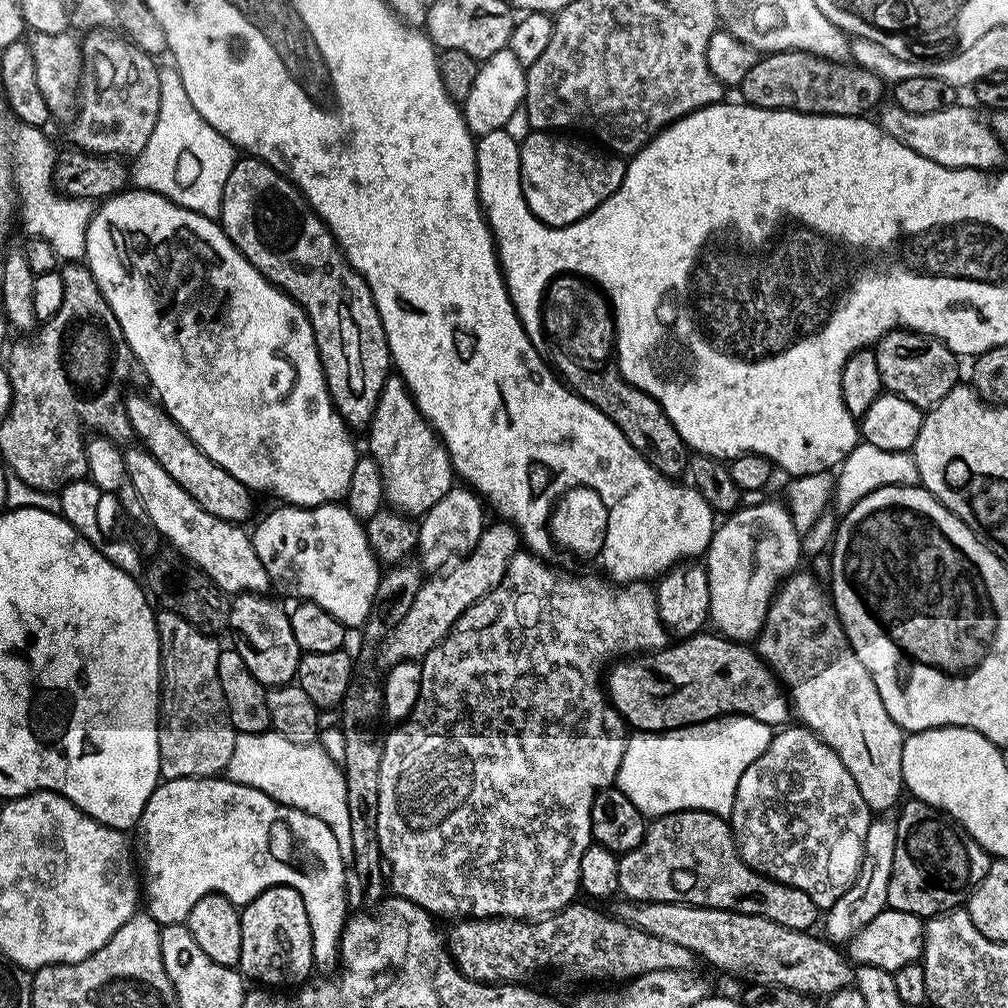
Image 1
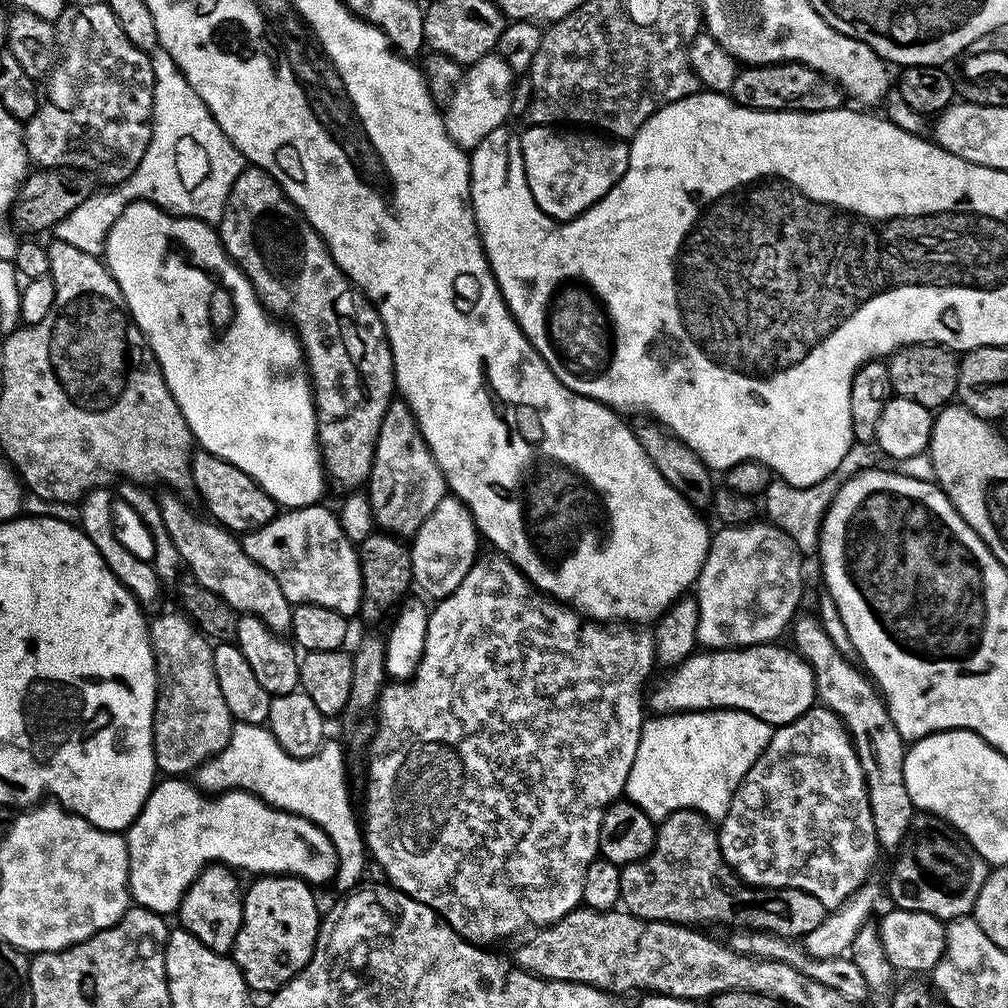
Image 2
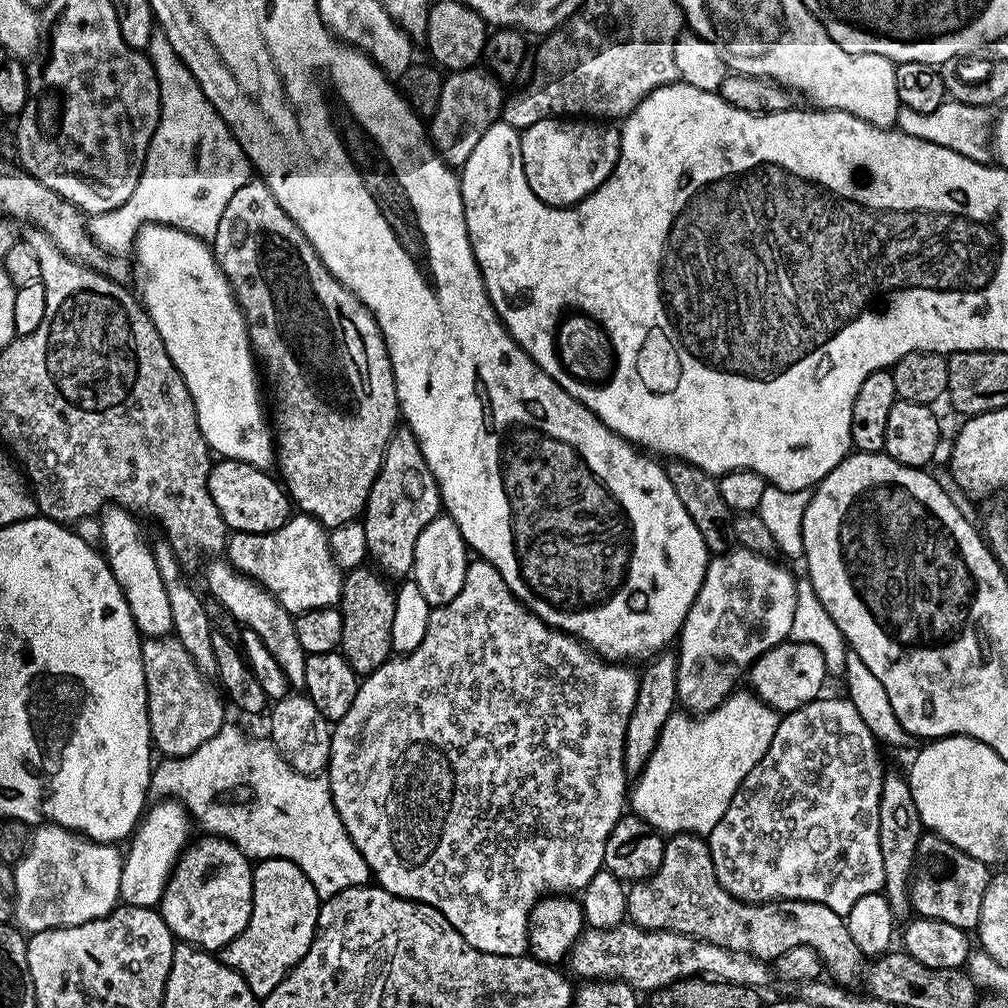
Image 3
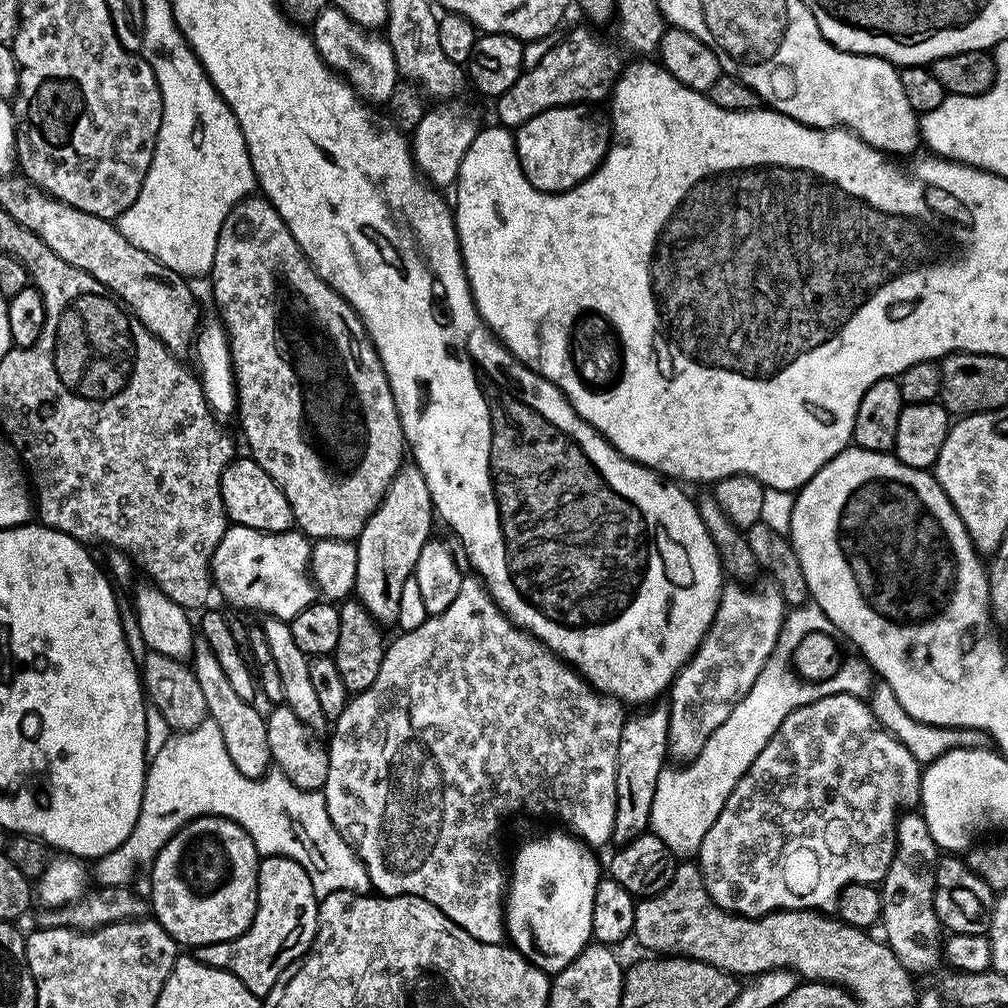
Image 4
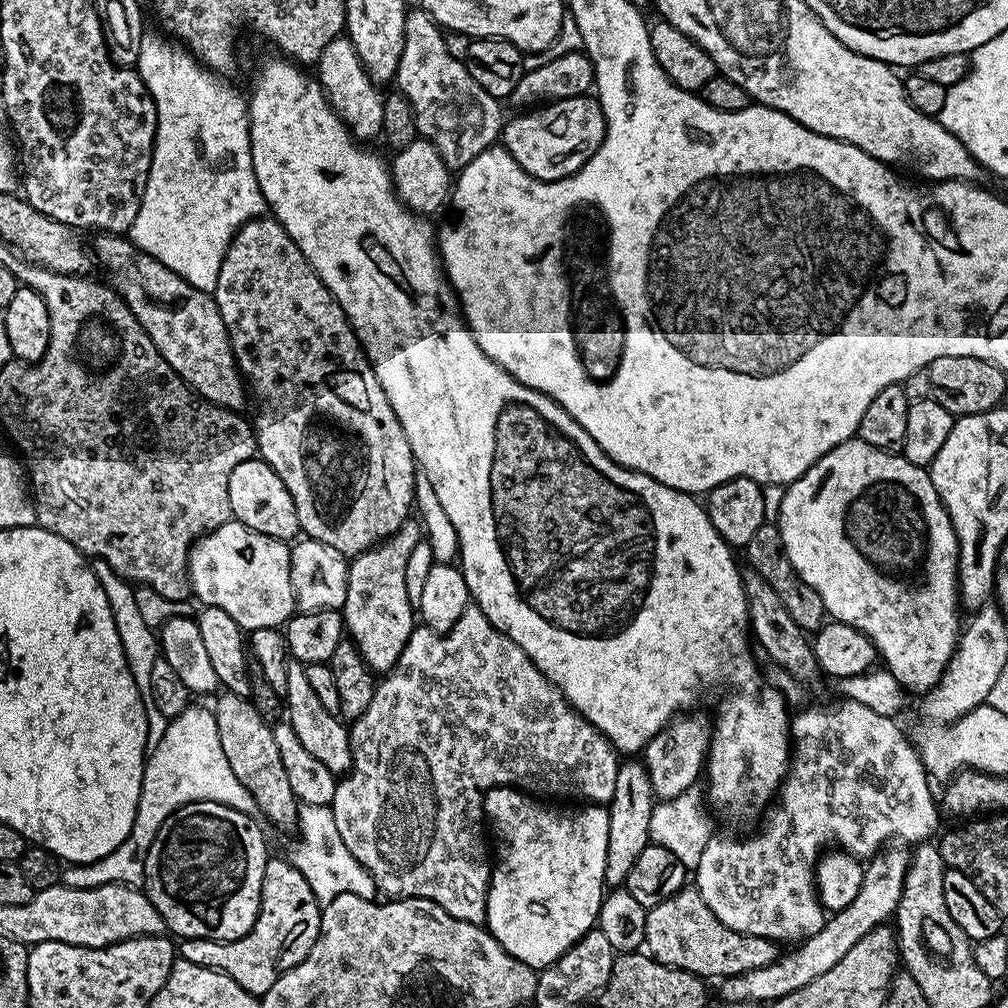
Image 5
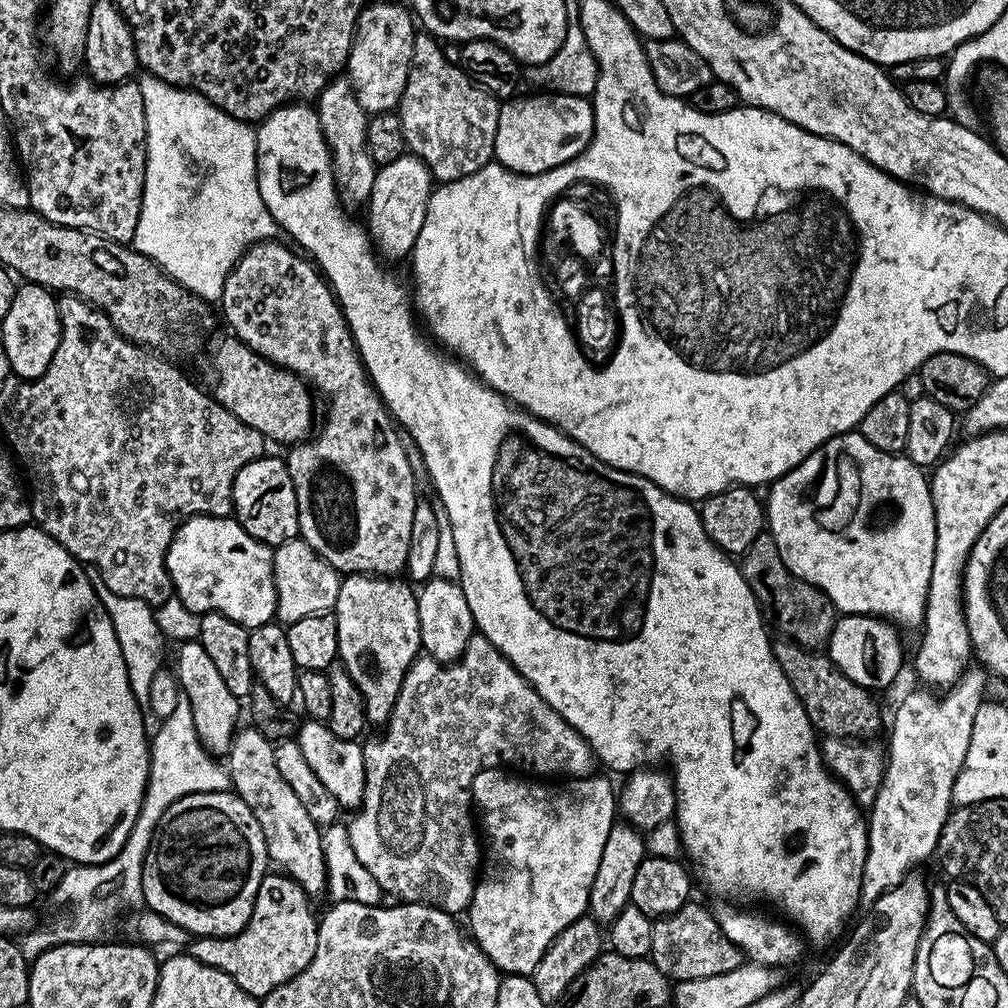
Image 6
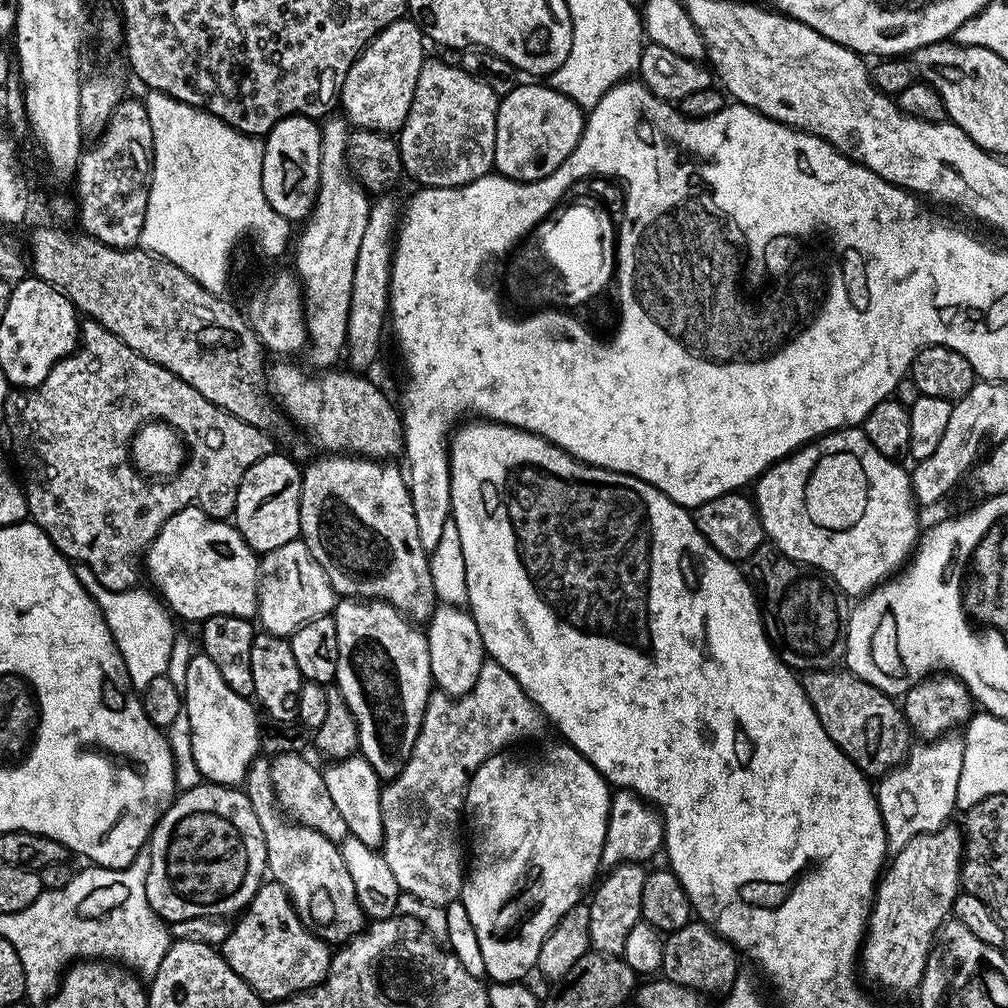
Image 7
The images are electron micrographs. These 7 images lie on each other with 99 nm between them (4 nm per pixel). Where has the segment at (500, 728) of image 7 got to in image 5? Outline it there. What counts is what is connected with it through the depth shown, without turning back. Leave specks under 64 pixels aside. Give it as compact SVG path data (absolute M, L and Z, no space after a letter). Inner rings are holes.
M469 606L462 614L462 618L458 618L458 622L454 622L454 626L449 632L443 634L435 632L433 628L423 626L413 627L410 638L406 642L406 646L402 650L402 654L398 654L398 662L394 662L392 669L377 683L374 690L374 698L370 698L370 706L366 710L366 714L362 714L358 719L351 721L350 724L350 746L352 747L352 767L347 773L339 777L336 789L334 790L334 798L330 805L334 814L334 822L338 826L338 834L342 834L342 842L346 842L346 850L350 850L350 854L354 854L354 858L358 858L358 862L368 871L374 878L377 889L381 893L385 892L388 898L422 898L434 902L436 905L442 906L451 917L458 918L460 921L470 922L471 924L483 925L485 923L485 904L488 901L488 884L492 881L493 865L490 863L490 844L486 839L486 828L484 815L484 793L486 784L488 788L502 788L511 786L521 790L527 790L529 793L535 794L540 798L556 798L552 796L573 796L573 801L591 802L593 804L607 805L614 794L614 782L618 778L618 753L604 735L601 734L595 726L590 722L586 722L586 718L578 716L570 705L568 699L542 674L542 670L538 670L538 666L534 666L534 662L530 662L527 654L520 649L518 642L514 642L505 632L499 632L493 624L486 618L486 614L482 614L482 610L475 606Z

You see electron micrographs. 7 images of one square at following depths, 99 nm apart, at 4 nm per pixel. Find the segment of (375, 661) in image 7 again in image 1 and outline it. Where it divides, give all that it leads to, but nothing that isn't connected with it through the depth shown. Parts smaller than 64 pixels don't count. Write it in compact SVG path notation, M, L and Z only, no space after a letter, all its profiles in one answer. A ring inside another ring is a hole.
M398 374L389 375L366 429L367 451L378 462L384 499L405 516L423 517L454 486L452 459L443 440L418 410L410 390Z

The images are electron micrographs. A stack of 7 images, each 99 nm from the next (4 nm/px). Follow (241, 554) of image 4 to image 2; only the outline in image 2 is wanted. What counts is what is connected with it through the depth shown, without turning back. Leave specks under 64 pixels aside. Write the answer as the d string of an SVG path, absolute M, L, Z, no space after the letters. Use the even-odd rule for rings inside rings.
M319 503L309 504L306 508L281 511L266 526L243 533L242 543L250 559L274 574L278 586L282 586L282 594L286 594L292 605L317 604L330 610L338 610L338 614L352 618L360 611L363 595L358 548L341 530L339 515L333 509L331 512L324 507L323 503Z

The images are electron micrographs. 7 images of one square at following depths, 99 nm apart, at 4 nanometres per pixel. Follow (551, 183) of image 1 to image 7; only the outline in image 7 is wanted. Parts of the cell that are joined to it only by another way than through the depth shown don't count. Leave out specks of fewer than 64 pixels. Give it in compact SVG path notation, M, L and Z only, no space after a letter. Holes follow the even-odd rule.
M544 82L517 83L510 94L499 97L496 119L495 171L509 180L541 180L546 178L578 146L584 133L586 112L570 97Z

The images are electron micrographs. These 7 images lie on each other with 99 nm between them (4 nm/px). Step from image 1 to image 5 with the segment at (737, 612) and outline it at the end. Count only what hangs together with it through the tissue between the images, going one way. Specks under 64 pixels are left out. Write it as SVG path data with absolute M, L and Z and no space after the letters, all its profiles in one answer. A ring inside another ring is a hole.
M680 714L676 719L671 720L664 729L658 734L654 734L654 738L650 738L650 742L642 749L642 763L646 774L650 778L650 786L652 787L652 795L657 801L673 800L689 791L693 787L692 784L696 779L701 779L702 771L706 766L706 755L708 753L708 742L710 739L710 720L704 716L688 716L692 714Z

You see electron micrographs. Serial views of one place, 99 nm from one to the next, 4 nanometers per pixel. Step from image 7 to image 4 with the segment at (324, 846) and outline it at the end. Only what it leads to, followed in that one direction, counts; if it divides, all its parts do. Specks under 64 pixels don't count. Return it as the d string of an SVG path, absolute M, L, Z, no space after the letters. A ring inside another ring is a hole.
M197 635L193 639L190 667L198 678L198 686L202 686L209 717L216 720L222 730L222 740L226 742L226 750L229 751L234 766L251 780L259 780L268 775L274 761L270 754L270 741L266 738L265 713L260 713L253 701L238 698L237 692L230 687L230 681L226 679L218 658L214 658L210 642L204 636Z

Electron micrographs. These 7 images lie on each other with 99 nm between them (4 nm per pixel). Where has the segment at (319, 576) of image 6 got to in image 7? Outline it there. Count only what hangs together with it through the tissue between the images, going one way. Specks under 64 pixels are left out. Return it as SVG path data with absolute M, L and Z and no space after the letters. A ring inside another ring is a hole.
M297 538L259 557L260 577L256 591L256 616L263 631L291 638L306 622L327 616L338 603L336 591L326 578L326 570L310 554L303 539Z

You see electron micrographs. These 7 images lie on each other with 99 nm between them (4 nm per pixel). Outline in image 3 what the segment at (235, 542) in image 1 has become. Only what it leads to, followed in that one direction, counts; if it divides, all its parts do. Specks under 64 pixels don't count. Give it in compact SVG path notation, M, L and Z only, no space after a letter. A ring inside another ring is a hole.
M227 559L213 560L216 561L208 568L207 595L212 595L224 607L223 611L234 617L237 624L254 630L254 634L258 634L258 638L266 642L266 650L274 654L274 662L282 666L282 674L286 674L289 685L296 690L303 689L308 653L302 650L302 642L298 642L298 630L293 613L285 610L278 598L266 591L258 581L236 571Z

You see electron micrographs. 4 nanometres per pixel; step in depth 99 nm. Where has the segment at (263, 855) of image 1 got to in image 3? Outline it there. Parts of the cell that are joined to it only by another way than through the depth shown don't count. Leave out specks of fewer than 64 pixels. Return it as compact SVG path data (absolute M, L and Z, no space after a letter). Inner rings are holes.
M171 798L161 799L153 808L151 805L145 811L136 831L127 841L128 852L126 848L122 856L124 865L120 879L120 900L124 904L139 908L156 908L159 905L172 868L189 843L188 820L190 824L188 809L181 801Z

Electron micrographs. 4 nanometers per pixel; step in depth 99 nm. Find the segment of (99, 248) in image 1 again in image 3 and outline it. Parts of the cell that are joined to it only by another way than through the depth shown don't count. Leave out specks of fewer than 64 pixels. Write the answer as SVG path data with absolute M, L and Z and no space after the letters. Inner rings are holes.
M143 224L136 230L135 252L134 276L140 279L139 299L166 346L166 354L170 354L170 362L174 362L178 374L182 374L182 382L186 382L186 390L190 390L194 410L198 414L198 426L208 447L217 457L241 460L255 468L271 469L274 464L274 432L265 405L264 408L260 405L258 361L252 355L252 344L248 340L248 327L242 310L211 247L194 234L183 232L181 228L171 228L165 224Z

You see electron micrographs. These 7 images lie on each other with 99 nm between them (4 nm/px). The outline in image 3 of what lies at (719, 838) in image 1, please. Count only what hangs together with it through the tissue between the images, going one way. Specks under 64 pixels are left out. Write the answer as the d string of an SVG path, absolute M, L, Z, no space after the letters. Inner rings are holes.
M678 832L665 839L662 866L658 866L649 880L637 880L628 888L627 919L651 932L681 932L726 950L749 952L754 958L765 962L774 962L784 951L795 947L810 947L820 957L827 975L841 986L851 985L851 980L856 975L857 979L862 972L862 954L858 946L854 946L854 938L850 938L845 917L834 914L830 906L809 900L771 900L765 904L748 904L745 900L734 898L714 874L714 862L710 858L707 839L695 832Z

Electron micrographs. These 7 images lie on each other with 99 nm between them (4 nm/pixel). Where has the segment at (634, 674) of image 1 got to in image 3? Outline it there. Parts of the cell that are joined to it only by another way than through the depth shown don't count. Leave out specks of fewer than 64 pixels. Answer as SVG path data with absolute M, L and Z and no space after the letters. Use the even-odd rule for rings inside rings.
M807 639L793 640L774 646L766 654L759 656L746 673L751 691L759 696L761 702L775 708L777 713L787 714L798 710L802 704L817 699L824 688L828 676L828 660L819 648L819 643Z

